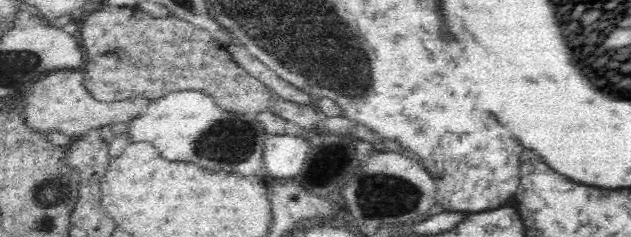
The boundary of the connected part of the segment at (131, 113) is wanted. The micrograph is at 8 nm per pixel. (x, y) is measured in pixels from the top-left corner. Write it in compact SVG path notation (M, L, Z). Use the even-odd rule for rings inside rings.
M78 70L52 72L35 82L23 96L25 124L36 133L58 131L66 136L78 138L93 129L102 129L117 123L130 123L150 104L146 98L131 98L120 102L100 102L85 87L84 74Z

